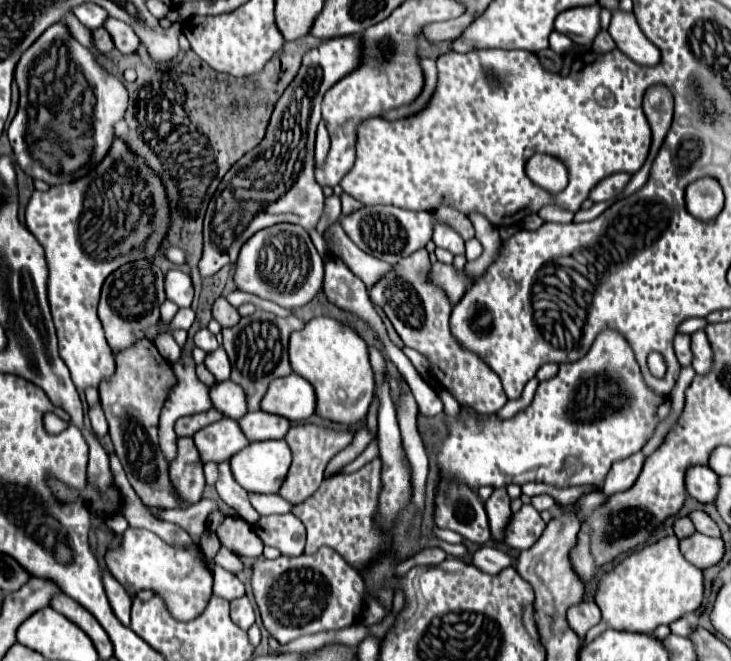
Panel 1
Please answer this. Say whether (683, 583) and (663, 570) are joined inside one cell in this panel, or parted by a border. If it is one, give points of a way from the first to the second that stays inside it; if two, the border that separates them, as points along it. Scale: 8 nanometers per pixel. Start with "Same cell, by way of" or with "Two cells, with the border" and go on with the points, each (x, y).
Same cell, by way of (670, 582)

